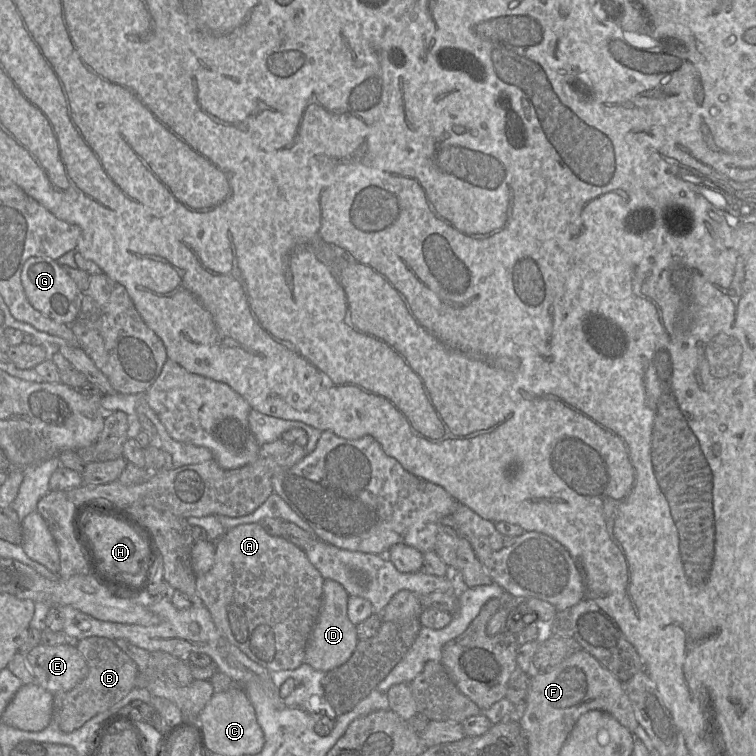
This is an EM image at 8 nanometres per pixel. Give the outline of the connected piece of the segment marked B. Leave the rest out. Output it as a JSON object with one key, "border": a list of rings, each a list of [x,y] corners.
{"border":[[[91,636],[79,640],[76,647],[88,665],[88,674],[71,690],[53,694],[52,718],[64,733],[79,729],[92,717],[108,710],[124,698],[135,688],[138,675],[136,663],[115,644],[114,640]]]}

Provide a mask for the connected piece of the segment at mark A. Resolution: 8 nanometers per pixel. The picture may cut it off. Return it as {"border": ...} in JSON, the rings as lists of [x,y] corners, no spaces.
{"border":[[[259,523],[242,524],[226,530],[224,535],[215,542],[215,557],[213,567],[204,575],[197,576],[196,590],[208,609],[213,622],[221,635],[238,647],[244,654],[257,664],[272,670],[293,670],[304,663],[305,649],[312,627],[322,605],[324,578],[307,558],[305,552],[283,537],[270,536]]]}

